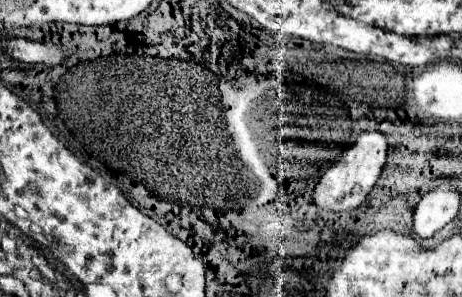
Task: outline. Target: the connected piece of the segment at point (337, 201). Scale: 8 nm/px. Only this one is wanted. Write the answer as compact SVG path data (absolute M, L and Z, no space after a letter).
M365 132L359 134L357 142L343 152L341 162L335 162L325 170L325 174L319 178L319 182L313 188L311 202L319 206L321 210L331 210L331 212L345 212L345 210L355 210L359 208L375 182L381 176L381 170L385 166L387 158L387 136L381 132Z

